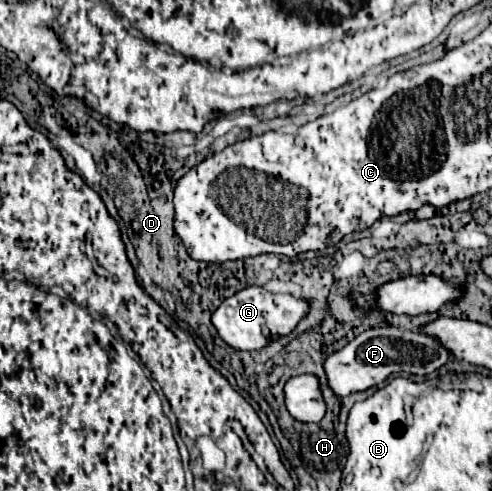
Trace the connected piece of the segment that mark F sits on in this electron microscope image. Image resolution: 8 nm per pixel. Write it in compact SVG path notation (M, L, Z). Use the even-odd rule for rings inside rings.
M383 326L359 334L343 350L331 354L325 360L325 370L327 370L329 386L335 390L335 394L347 396L351 392L373 388L385 382L391 374L407 372L415 376L427 376L453 360L455 356L451 354L451 350L447 350L435 336L415 330L395 328L395 326Z

